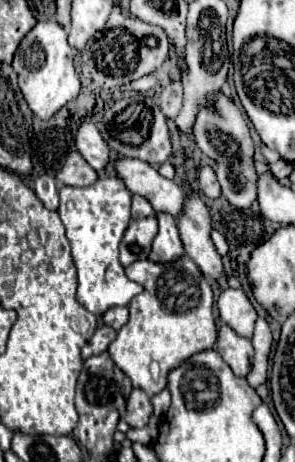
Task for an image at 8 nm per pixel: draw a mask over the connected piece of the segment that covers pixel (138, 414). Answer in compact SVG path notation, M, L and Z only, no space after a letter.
M134 388L128 396L128 402L126 402L126 414L124 414L124 420L128 422L130 428L142 428L148 424L148 418L152 414L152 404L150 404L150 396L140 390L140 388Z

